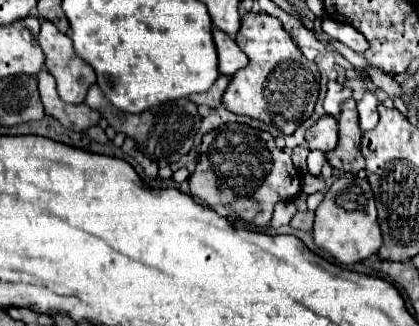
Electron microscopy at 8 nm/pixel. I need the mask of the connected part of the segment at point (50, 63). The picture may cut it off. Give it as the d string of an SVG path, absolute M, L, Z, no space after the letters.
M46 20L40 26L38 44L46 56L48 72L56 78L60 98L70 104L82 104L88 86L96 82L94 70L74 54L72 40Z

